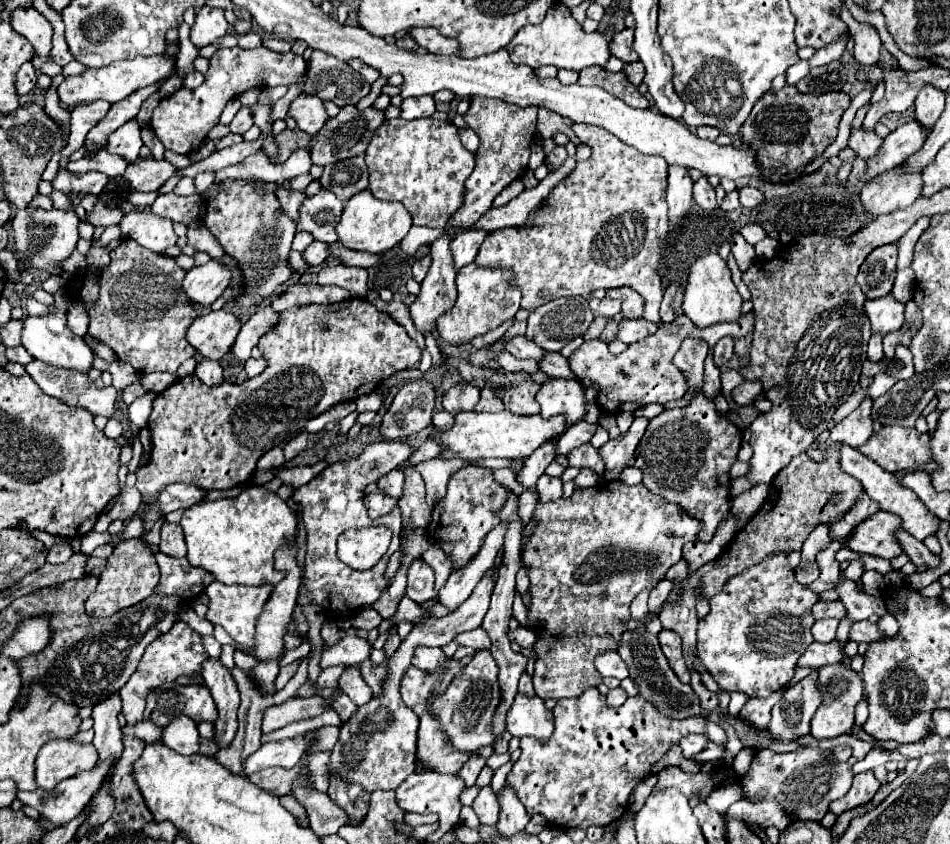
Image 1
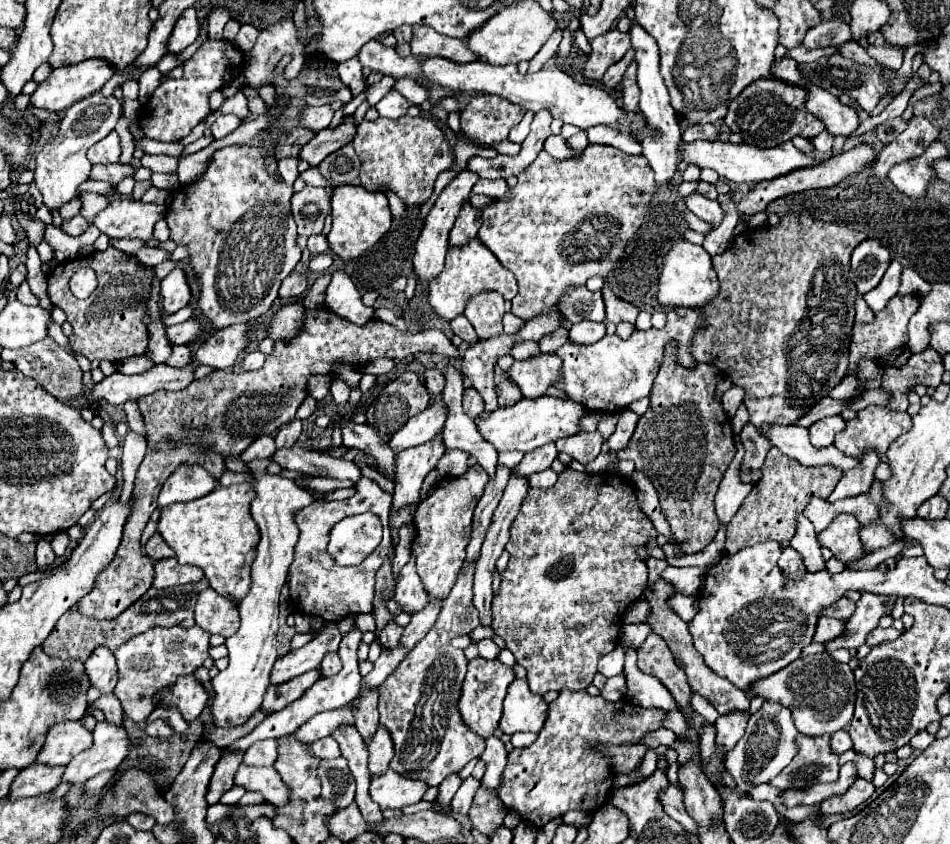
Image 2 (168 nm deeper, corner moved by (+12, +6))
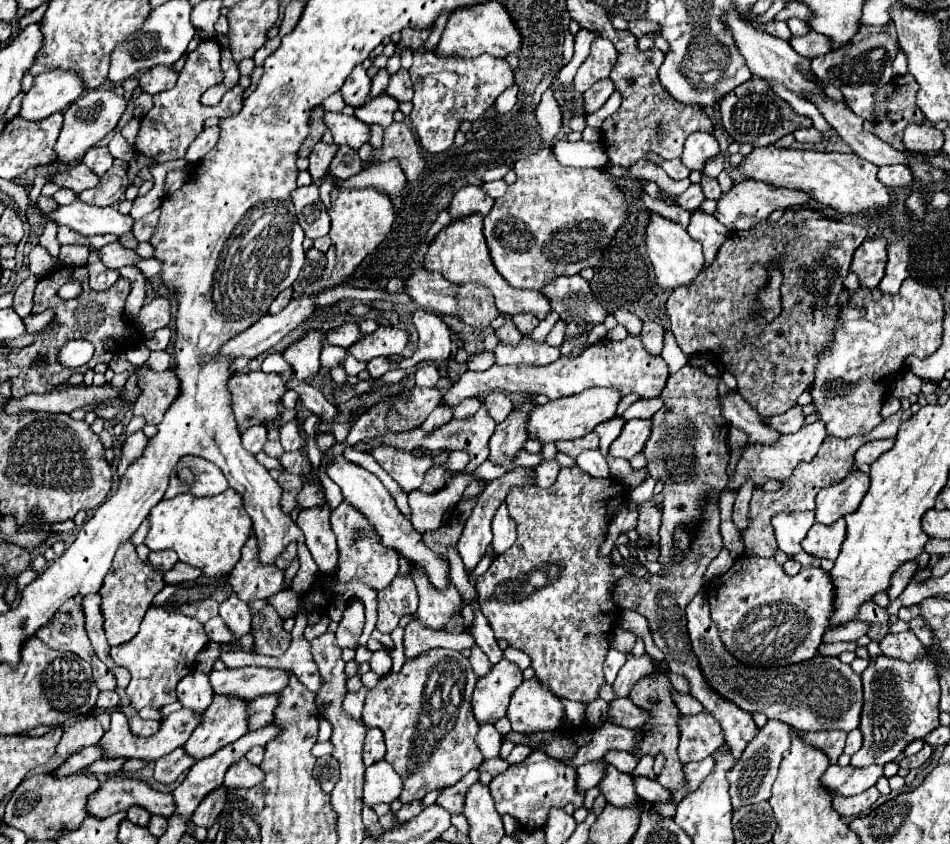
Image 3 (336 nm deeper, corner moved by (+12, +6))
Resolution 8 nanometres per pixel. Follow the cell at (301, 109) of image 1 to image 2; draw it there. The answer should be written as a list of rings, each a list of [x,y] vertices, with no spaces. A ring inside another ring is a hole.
[[[305,106],[301,112],[301,126],[313,132],[319,132],[329,126],[331,118],[333,118],[333,110],[329,106],[319,106],[319,108]]]

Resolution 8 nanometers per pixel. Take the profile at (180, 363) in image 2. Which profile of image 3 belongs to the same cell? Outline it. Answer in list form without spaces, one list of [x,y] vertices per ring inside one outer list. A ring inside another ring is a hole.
[[[167,350],[151,352],[151,356],[149,356],[149,360],[147,360],[147,366],[149,366],[153,372],[169,370],[169,368],[171,368],[171,354],[169,354]]]

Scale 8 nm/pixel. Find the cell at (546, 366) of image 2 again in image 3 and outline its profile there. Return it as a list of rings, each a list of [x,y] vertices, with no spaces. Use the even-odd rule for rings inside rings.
[[[523,336],[523,340],[517,346],[511,344],[497,344],[495,348],[495,360],[497,364],[533,364],[533,366],[545,366],[551,364],[561,356],[559,348],[553,348],[543,342],[533,342],[533,338]]]

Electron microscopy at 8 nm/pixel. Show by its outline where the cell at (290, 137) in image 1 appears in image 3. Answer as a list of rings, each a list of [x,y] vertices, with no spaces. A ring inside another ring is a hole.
[[[317,106],[317,108],[313,110],[313,114],[311,114],[311,134],[309,134],[309,138],[303,142],[303,146],[301,146],[301,150],[299,150],[299,156],[307,158],[307,156],[311,154],[311,150],[313,150],[313,146],[323,138],[323,134],[325,134],[323,114],[325,114],[323,106]]]

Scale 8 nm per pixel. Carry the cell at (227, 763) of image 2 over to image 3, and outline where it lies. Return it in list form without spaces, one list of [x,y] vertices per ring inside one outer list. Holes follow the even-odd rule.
[[[221,786],[221,788],[209,792],[209,794],[203,798],[203,802],[199,804],[199,808],[195,810],[195,814],[193,814],[193,824],[195,824],[195,826],[211,828],[213,822],[215,822],[215,818],[219,816],[219,812],[221,812],[223,806],[225,806],[225,796],[227,796],[227,794],[225,794],[225,786]]]

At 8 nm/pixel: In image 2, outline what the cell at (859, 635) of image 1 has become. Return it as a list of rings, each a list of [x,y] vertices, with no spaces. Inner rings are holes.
[[[873,628],[869,634],[867,634],[867,640],[865,644],[869,646],[875,646],[877,642],[883,642],[883,640],[893,640],[893,638],[899,638],[899,632],[895,628]]]

